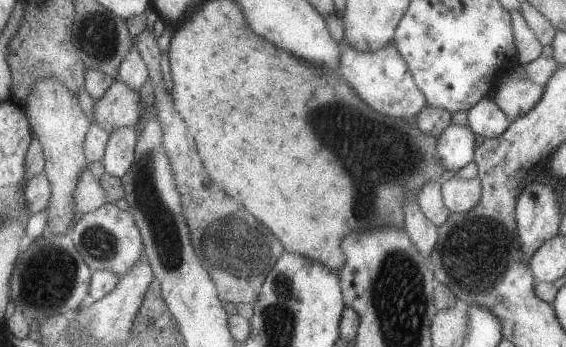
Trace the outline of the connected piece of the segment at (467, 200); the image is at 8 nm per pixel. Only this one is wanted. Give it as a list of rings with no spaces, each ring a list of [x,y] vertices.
[[[450,178],[440,182],[443,205],[450,213],[463,213],[469,211],[479,203],[481,197],[481,185],[479,178],[472,179]]]

